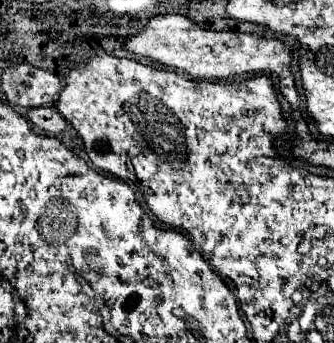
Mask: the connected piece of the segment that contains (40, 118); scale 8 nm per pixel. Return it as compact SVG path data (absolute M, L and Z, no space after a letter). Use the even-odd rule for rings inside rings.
M49 106L29 110L27 118L33 126L37 126L39 130L43 130L49 136L59 136L65 130L65 126L67 126L65 118L57 110L53 110Z

